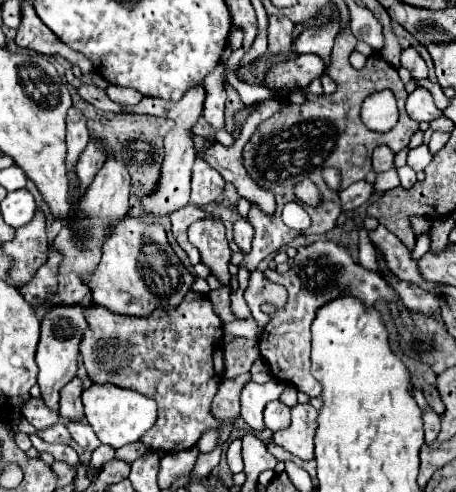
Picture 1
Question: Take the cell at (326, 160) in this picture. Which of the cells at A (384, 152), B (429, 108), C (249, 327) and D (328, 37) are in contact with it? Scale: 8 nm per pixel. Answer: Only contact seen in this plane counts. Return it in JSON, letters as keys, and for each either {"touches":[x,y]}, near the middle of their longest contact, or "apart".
{"A":{"touches":[376,147]},"B":{"touches":[414,119]},"C":{"touches":[256,322]},"D":{"touches":[331,50]}}

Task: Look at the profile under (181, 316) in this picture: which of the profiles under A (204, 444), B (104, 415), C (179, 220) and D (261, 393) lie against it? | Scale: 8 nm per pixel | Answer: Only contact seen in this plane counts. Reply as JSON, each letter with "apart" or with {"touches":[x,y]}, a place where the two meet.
{"A":{"touches":[204,433]},"B":{"touches":[140,394]},"C":"apart","D":"apart"}

